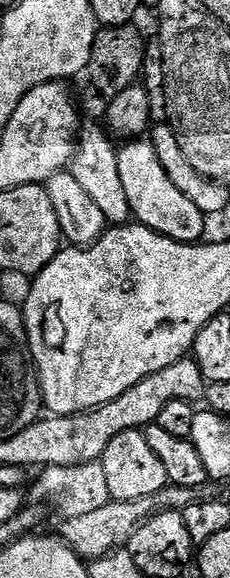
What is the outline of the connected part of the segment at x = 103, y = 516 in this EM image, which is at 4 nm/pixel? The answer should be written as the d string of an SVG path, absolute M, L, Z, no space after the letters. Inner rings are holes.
M167 485L161 492L153 492L153 496L145 496L145 500L110 500L103 508L95 509L92 513L85 513L80 517L66 519L64 525L57 531L58 537L77 557L84 560L98 560L122 551L127 542L137 532L137 528L146 518L160 514L162 510L182 510L189 504L200 501L199 490Z

